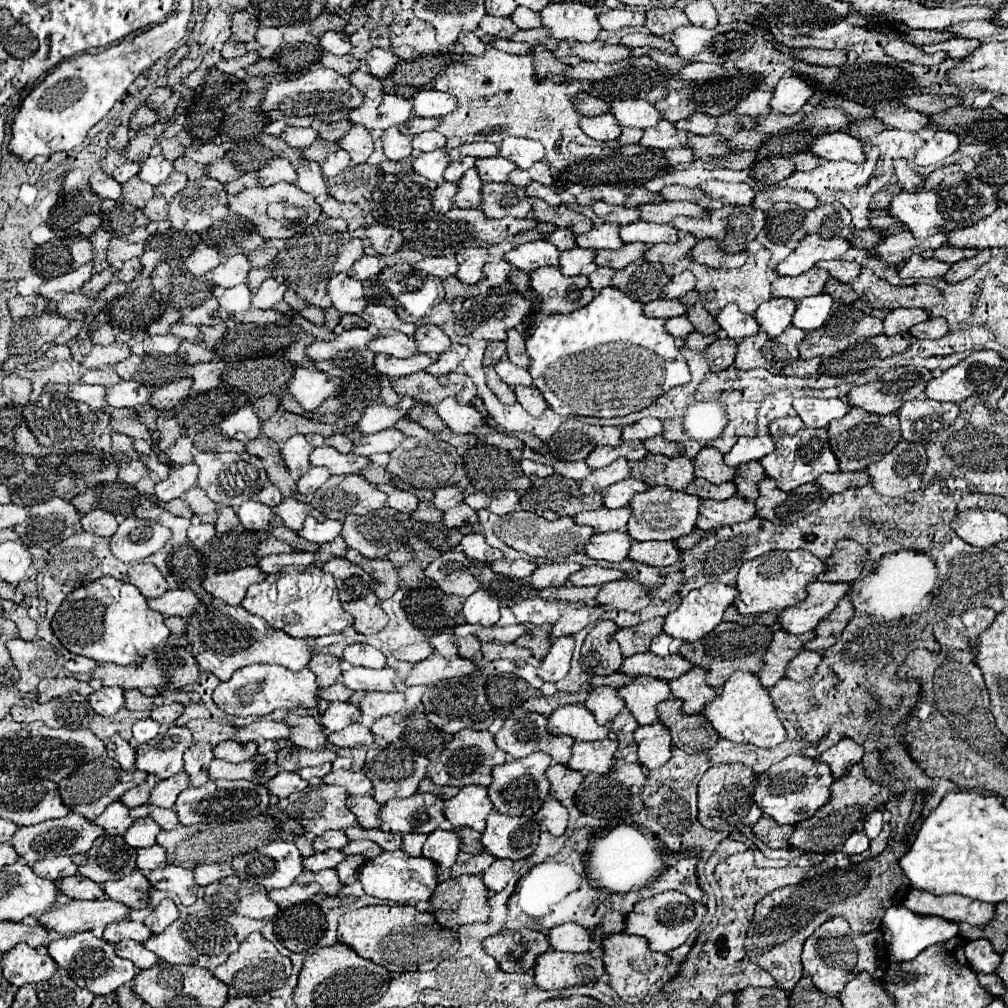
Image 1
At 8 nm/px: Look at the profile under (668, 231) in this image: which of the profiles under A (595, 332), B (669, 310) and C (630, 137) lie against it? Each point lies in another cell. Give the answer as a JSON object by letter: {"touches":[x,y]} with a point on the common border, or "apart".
{"A":"apart","B":"apart","C":"apart"}

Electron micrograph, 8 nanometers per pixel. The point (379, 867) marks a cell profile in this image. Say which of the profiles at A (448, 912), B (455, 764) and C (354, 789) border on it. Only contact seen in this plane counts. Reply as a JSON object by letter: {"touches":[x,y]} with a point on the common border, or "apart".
{"A":{"touches":[434,889]},"B":"apart","C":"apart"}

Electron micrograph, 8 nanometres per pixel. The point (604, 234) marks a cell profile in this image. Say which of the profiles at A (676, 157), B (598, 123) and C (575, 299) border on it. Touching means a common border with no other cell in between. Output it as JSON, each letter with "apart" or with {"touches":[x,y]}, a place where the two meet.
{"A":"apart","B":"apart","C":"apart"}

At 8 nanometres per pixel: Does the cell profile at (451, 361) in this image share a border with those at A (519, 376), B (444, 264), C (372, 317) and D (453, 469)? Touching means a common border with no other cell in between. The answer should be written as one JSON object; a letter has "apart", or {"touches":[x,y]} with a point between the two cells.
{"A":"apart","B":"apart","C":"apart","D":"apart"}

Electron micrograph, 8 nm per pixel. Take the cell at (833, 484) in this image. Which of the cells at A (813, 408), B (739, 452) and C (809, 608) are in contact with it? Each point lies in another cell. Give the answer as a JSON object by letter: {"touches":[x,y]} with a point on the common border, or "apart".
{"A":"apart","B":"apart","C":"apart"}

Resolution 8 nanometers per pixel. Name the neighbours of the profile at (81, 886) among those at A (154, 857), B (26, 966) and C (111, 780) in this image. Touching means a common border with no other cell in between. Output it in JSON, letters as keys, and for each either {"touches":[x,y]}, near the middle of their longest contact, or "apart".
{"A":"apart","B":"apart","C":"apart"}

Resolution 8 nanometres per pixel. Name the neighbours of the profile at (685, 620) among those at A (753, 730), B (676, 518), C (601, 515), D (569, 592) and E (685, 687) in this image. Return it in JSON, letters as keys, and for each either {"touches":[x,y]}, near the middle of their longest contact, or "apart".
{"A":"apart","B":"apart","C":"apart","D":"apart","E":"apart"}

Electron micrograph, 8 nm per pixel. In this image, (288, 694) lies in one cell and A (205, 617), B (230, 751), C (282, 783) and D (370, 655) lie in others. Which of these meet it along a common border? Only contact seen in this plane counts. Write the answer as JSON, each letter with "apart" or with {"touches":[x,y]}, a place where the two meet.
{"A":{"touches":[264,663]},"B":"apart","C":"apart","D":"apart"}

